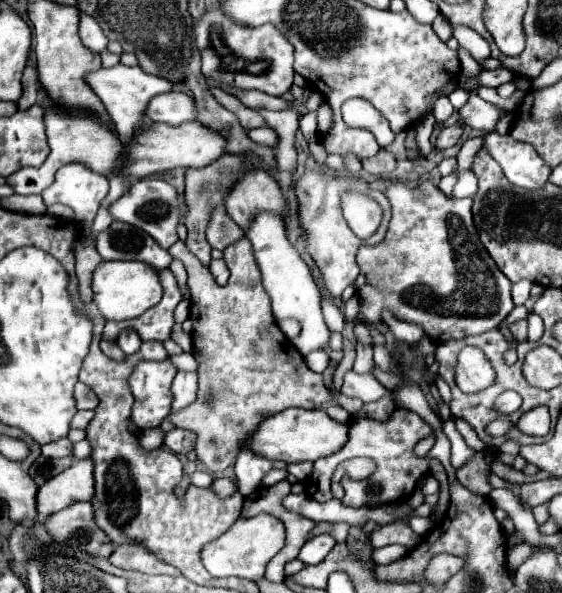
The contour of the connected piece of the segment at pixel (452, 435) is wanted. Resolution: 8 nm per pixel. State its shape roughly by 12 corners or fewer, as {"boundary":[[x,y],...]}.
{"boundary":[[444,422],[444,432],[452,442],[452,466],[458,468],[474,454],[454,428]]}

